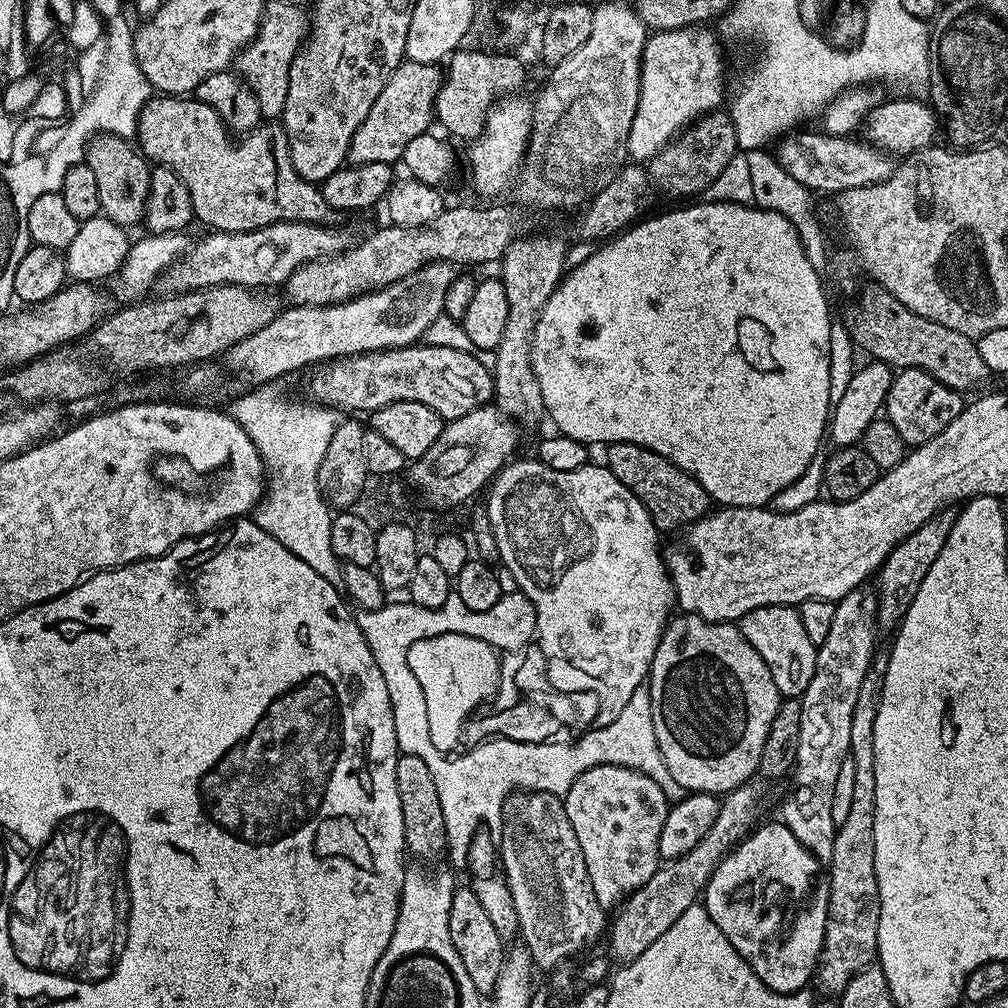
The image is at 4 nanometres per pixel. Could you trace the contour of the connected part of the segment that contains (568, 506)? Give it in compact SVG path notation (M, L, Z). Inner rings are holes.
M535 458L515 460L505 464L496 473L486 492L486 497L488 496L486 515L496 539L499 563L502 562L508 567L509 574L516 579L515 587L523 592L526 598L530 598L534 606L536 611L535 639L545 656L549 656L551 660L557 660L558 670L553 671L550 676L552 683L561 683L563 688L571 688L576 694L591 694L594 700L594 695L596 695L596 700L600 705L594 708L595 727L610 726L610 722L614 722L618 714L622 714L626 702L630 702L630 694L634 694L634 690L638 690L647 681L652 659L658 650L658 642L664 633L664 625L670 619L670 613L673 611L671 608L674 608L672 577L669 576L668 569L664 567L662 544L660 548L661 537L656 531L646 506L642 506L642 502L635 494L626 486L622 486L622 482L618 482L618 478L614 478L614 474L606 466L600 465L599 468L595 462L589 462L578 470L550 470L550 466L546 466Z

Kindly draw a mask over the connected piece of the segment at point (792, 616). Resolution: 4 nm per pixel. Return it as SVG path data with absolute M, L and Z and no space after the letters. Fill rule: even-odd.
M791 604L762 606L758 610L750 610L750 614L738 621L738 627L746 642L750 642L750 646L758 650L762 662L766 662L766 670L770 670L770 678L774 678L774 686L778 686L781 697L803 696L806 686L810 686L810 678L814 678L818 645L810 642L806 635L799 611Z

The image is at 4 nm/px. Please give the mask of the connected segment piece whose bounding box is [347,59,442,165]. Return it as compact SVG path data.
M405 59L403 64L396 67L394 74L390 74L386 86L382 86L382 94L378 94L374 106L370 106L366 122L354 130L347 163L382 162L395 165L403 157L406 146L433 127L436 95L441 83L442 72L437 65Z

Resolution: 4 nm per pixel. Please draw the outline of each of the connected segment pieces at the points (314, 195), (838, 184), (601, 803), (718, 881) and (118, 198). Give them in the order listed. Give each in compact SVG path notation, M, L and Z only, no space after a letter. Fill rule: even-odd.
M160 94L142 110L135 139L149 161L174 170L186 182L192 215L205 224L205 229L249 232L280 222L337 223L338 213L326 202L319 187L303 180L294 170L283 123L261 123L259 128L241 135L235 144L220 115L206 102Z
M804 130L793 131L779 141L778 159L790 177L808 188L812 194L839 194L846 190L858 190L858 186L872 186L890 178L894 167L893 157L863 139L860 141L847 136L830 136L819 131L800 131Z
M603 764L586 770L586 774L576 779L574 786L570 786L562 799L566 814L570 818L570 826L574 826L574 834L578 834L582 858L586 858L586 874L590 874L594 898L598 898L604 909L615 909L642 885L650 882L650 878L660 867L662 861L658 854L658 837L662 835L662 822L666 822L670 802L652 778L638 770L613 764Z
M782 822L752 828L720 865L712 871L708 885L702 893L702 903L710 914L714 926L726 934L730 946L762 978L762 982L775 992L798 992L809 987L816 975L816 964L826 934L828 917L828 878L821 861L806 850Z
M101 132L88 141L84 150L83 163L90 166L94 179L98 181L100 211L109 220L121 226L139 225L144 218L144 207L150 190L150 164L138 151L131 139Z

